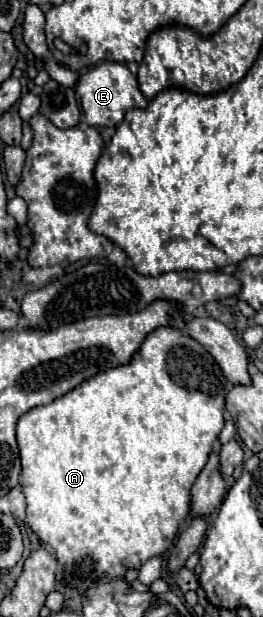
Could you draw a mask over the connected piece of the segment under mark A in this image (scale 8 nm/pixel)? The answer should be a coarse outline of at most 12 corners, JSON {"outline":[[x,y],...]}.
{"outline":[[155,329],[17,425],[83,595],[171,549],[229,383]]}

